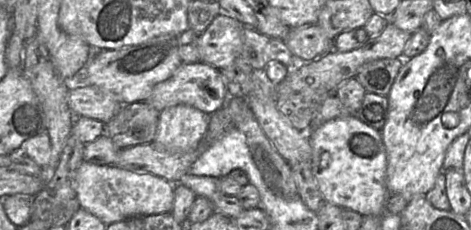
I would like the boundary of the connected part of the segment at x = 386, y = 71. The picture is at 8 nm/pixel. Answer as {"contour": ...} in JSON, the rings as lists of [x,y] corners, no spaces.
{"contour":[[[399,58],[371,61],[358,69],[355,79],[366,92],[387,96],[401,67]]]}

